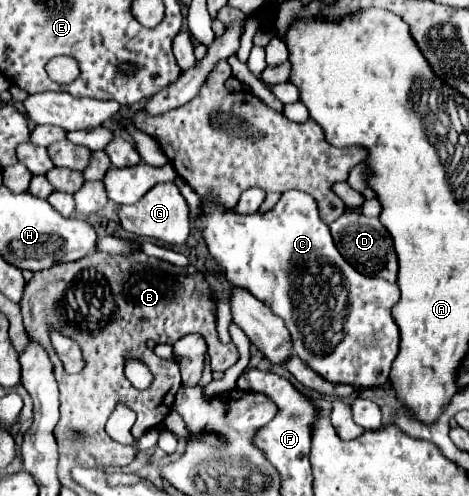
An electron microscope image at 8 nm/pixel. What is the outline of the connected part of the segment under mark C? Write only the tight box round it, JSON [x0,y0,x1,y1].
[194,190,400,388]

